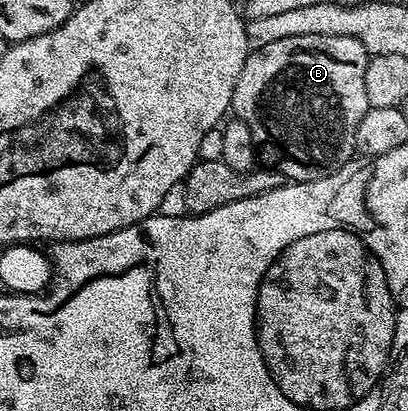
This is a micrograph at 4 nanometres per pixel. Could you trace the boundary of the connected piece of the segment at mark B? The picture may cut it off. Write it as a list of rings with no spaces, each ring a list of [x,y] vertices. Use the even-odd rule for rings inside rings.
[[[288,36],[286,40],[276,40],[274,44],[265,44],[252,49],[245,60],[245,68],[241,68],[237,76],[237,88],[233,88],[231,110],[234,117],[249,124],[249,132],[253,132],[258,161],[264,167],[281,172],[293,182],[321,180],[348,165],[356,157],[357,124],[361,124],[361,116],[365,116],[365,112],[369,109],[369,96],[365,96],[365,68],[368,57],[367,49],[359,40],[353,40],[353,36]]]

